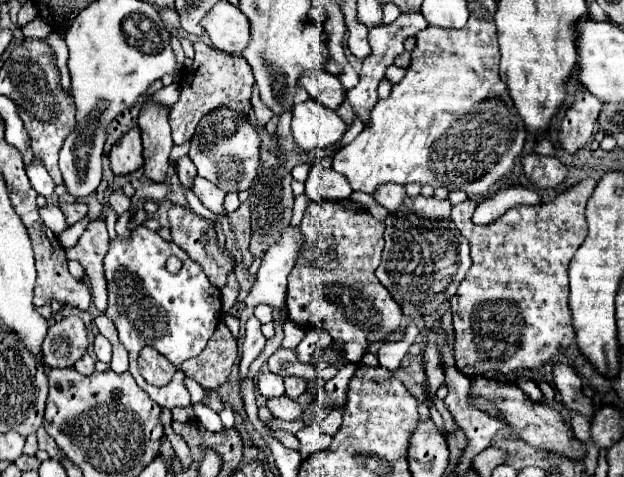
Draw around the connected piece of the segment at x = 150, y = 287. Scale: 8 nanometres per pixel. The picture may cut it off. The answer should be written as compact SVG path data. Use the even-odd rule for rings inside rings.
M136 228L130 240L116 238L110 242L110 250L104 258L104 272L108 280L108 308L104 314L114 322L120 342L130 354L130 374L134 376L136 384L154 402L168 410L176 406L190 406L190 394L184 386L184 372L180 370L180 364L198 356L214 334L222 312L220 290L210 284L202 268L192 262L182 248L178 248L174 242L162 240L158 232L148 228ZM172 254L182 260L178 274L170 274L164 266L166 258ZM144 346L156 348L176 366L176 374L168 386L150 386L140 376L138 354Z

